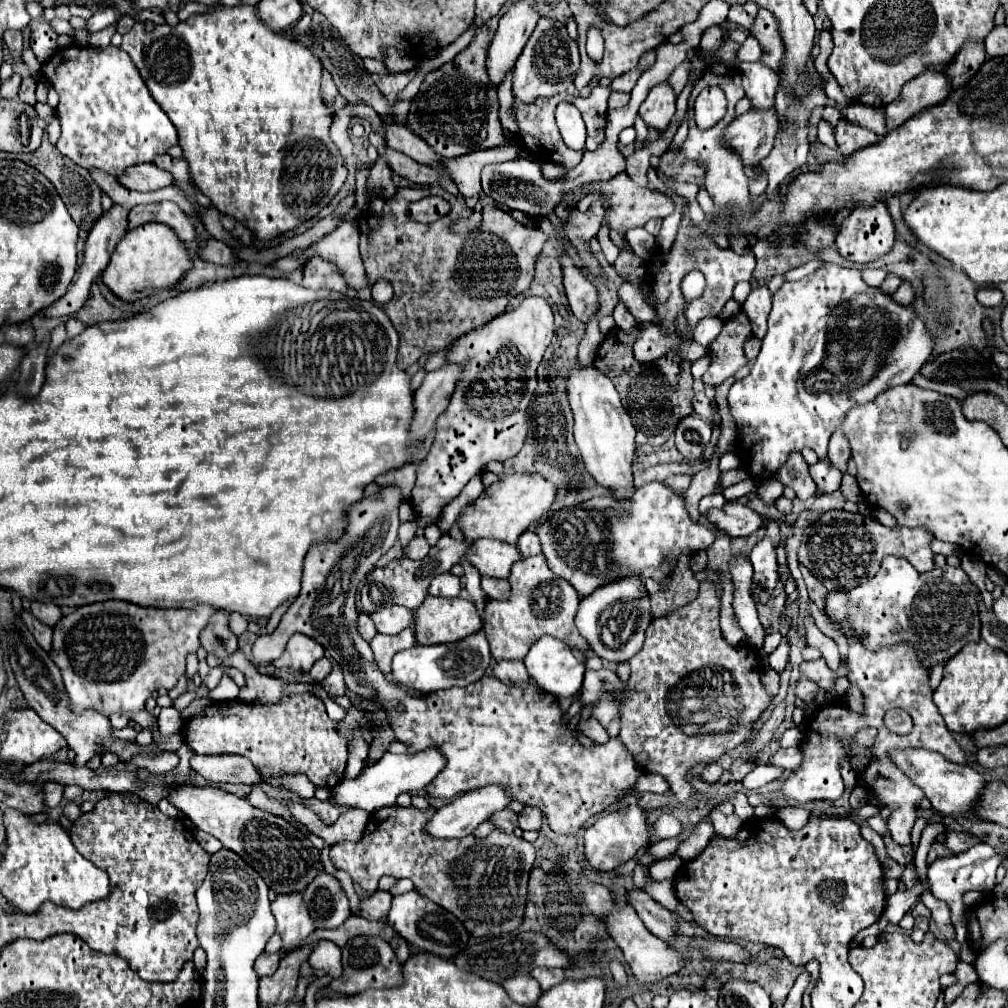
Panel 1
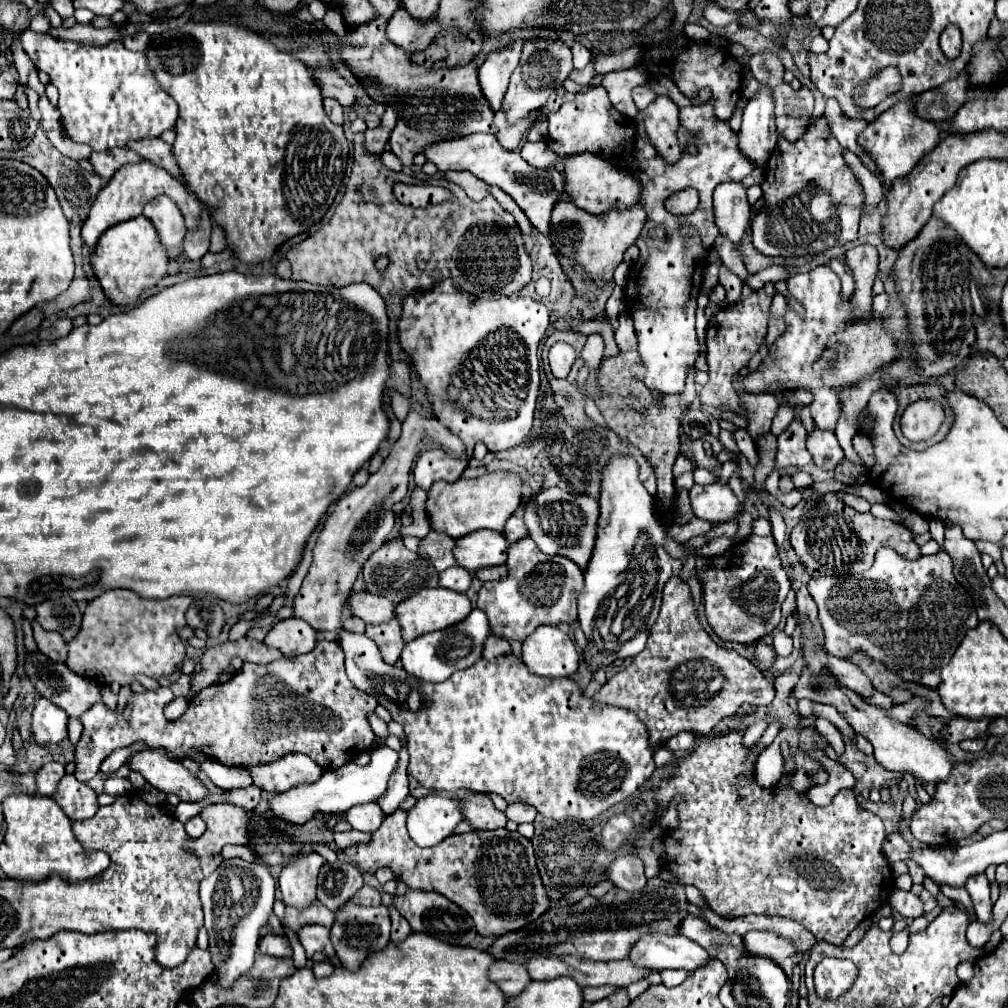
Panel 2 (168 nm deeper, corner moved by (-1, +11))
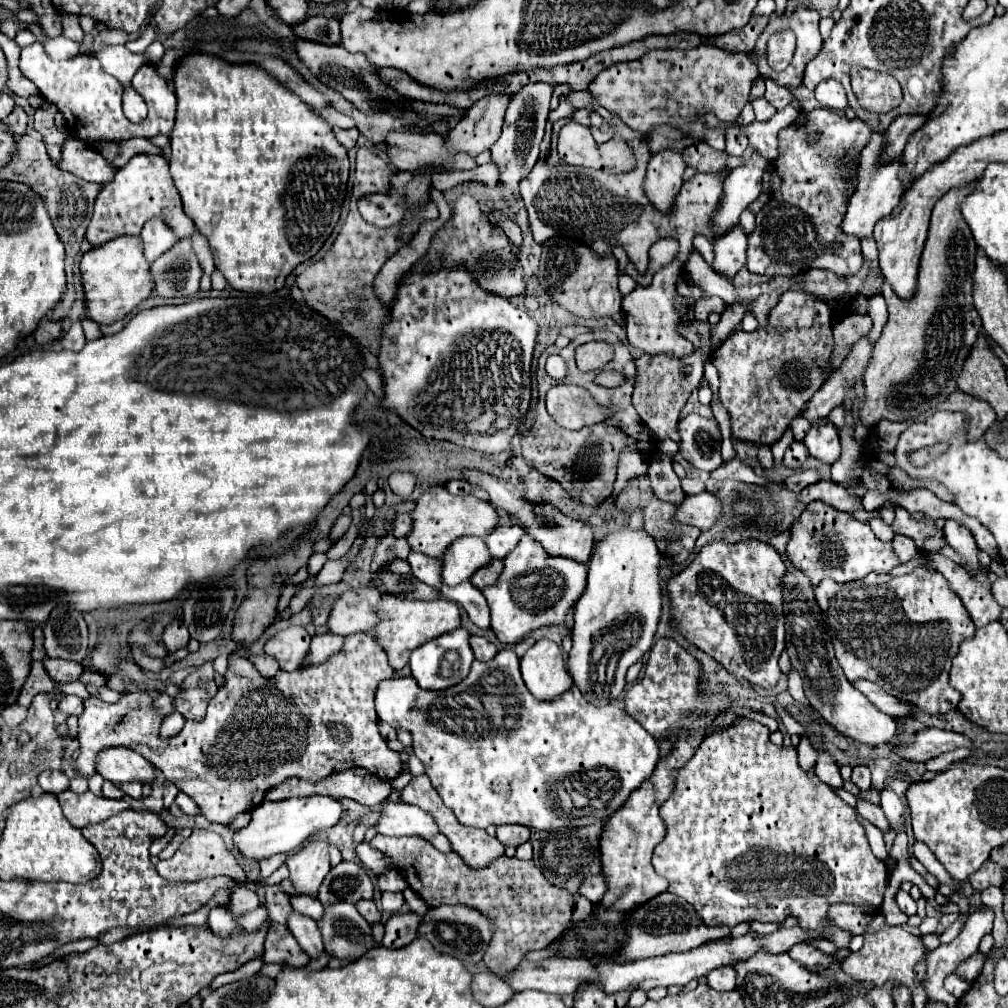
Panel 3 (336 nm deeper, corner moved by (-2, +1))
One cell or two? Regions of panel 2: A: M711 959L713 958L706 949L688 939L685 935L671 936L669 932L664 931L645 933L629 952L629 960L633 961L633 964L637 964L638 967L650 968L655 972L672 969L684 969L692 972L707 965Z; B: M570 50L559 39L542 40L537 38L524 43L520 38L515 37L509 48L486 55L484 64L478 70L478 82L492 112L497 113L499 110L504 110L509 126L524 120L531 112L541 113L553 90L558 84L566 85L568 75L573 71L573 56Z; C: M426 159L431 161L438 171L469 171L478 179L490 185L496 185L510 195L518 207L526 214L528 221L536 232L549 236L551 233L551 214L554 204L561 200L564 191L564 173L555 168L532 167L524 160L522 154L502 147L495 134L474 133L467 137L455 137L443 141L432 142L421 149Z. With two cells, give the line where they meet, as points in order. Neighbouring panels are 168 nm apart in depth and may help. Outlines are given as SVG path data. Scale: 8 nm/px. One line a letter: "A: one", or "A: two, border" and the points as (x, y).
A: one
B: two, border (523, 42), (517, 64), (511, 72), (501, 102), (501, 109)
C: one

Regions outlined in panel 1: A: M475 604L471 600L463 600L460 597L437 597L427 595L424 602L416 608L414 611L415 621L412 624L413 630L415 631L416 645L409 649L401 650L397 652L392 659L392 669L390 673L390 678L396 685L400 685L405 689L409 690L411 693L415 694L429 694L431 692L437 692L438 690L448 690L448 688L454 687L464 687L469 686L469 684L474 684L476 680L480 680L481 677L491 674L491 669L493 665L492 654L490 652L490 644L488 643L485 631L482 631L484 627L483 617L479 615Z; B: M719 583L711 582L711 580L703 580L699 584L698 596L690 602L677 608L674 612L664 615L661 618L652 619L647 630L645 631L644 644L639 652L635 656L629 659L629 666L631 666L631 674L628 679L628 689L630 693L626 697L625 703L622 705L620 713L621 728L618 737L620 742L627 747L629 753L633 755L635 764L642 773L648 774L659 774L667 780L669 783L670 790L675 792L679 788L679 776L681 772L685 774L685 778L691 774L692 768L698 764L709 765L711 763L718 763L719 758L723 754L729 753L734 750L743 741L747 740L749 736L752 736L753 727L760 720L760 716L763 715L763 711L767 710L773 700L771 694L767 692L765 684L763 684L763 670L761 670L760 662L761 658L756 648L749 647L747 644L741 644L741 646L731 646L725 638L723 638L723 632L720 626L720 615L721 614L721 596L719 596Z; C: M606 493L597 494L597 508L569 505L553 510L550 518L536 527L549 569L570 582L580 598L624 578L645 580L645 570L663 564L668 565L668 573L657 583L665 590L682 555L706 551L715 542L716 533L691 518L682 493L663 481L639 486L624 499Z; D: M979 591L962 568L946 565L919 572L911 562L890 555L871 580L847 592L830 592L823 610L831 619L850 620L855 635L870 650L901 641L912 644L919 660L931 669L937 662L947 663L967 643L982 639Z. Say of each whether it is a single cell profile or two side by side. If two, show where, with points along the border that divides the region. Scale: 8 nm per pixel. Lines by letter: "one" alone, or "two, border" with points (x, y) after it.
A: two, border (481, 631), (457, 641), (437, 644), (416, 644)
B: one
C: one
D: one

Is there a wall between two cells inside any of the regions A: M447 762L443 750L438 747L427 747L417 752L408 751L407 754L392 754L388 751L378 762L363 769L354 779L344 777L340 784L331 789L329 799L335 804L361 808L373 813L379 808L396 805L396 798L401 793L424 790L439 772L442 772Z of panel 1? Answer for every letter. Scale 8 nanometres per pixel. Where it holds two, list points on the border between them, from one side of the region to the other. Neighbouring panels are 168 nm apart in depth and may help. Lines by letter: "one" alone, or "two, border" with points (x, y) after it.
A: one

